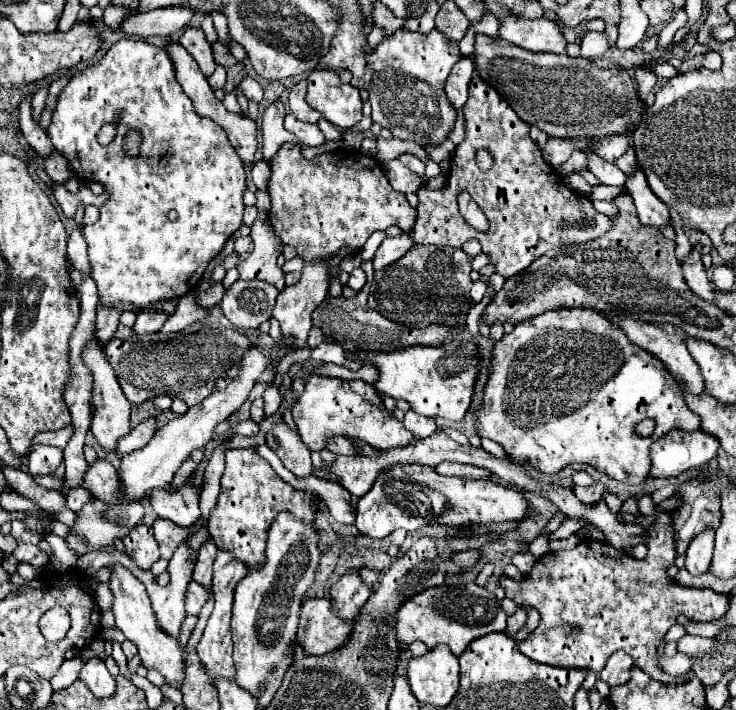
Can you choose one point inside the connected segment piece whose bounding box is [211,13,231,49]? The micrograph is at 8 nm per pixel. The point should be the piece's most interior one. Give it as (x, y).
(223, 33)

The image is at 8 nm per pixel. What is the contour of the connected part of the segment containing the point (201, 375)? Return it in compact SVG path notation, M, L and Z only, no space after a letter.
M203 327L197 333L175 337L169 341L121 341L113 337L105 353L115 373L125 369L125 375L117 375L119 385L123 387L125 397L131 403L143 403L147 399L155 399L159 395L169 395L171 399L181 399L189 407L197 405L201 399L213 393L215 383L227 375L233 365L241 363L245 351L251 349L251 341L245 333L237 329L211 329Z

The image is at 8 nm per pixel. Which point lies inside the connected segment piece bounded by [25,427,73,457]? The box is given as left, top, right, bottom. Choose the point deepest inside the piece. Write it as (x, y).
(58, 439)

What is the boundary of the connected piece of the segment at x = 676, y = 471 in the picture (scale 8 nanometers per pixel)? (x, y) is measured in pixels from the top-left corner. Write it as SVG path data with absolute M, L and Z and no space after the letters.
M681 429L669 431L651 445L651 473L653 477L677 477L687 469L709 463L719 449L719 439L703 429L685 433Z

